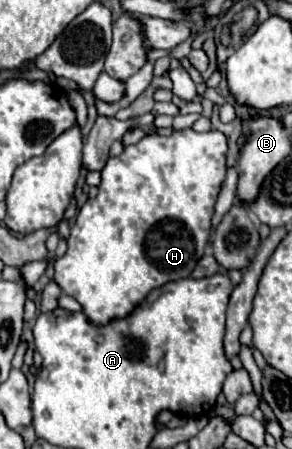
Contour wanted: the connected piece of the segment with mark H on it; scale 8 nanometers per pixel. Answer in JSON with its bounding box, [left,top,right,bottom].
[54,129,228,325]

